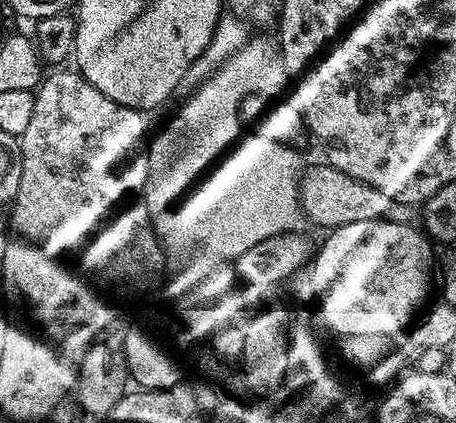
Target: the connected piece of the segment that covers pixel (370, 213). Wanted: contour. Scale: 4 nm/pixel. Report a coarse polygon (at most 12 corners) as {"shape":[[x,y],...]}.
{"shape":[[306,165],[299,210],[317,226],[392,219],[398,203],[339,168]]}

